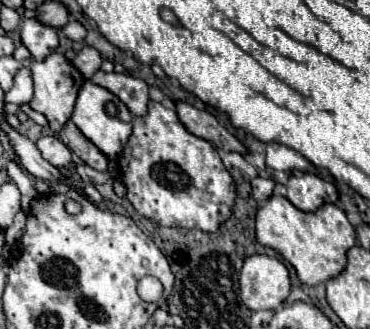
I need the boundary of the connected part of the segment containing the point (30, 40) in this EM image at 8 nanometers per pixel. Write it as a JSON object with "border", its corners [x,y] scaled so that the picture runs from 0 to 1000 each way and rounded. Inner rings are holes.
{"border":[[[68,58],[51,82],[51,100],[57,100],[57,131],[78,149],[95,185],[122,185],[138,161],[149,161],[159,137],[154,94],[111,76],[100,58]]]}

